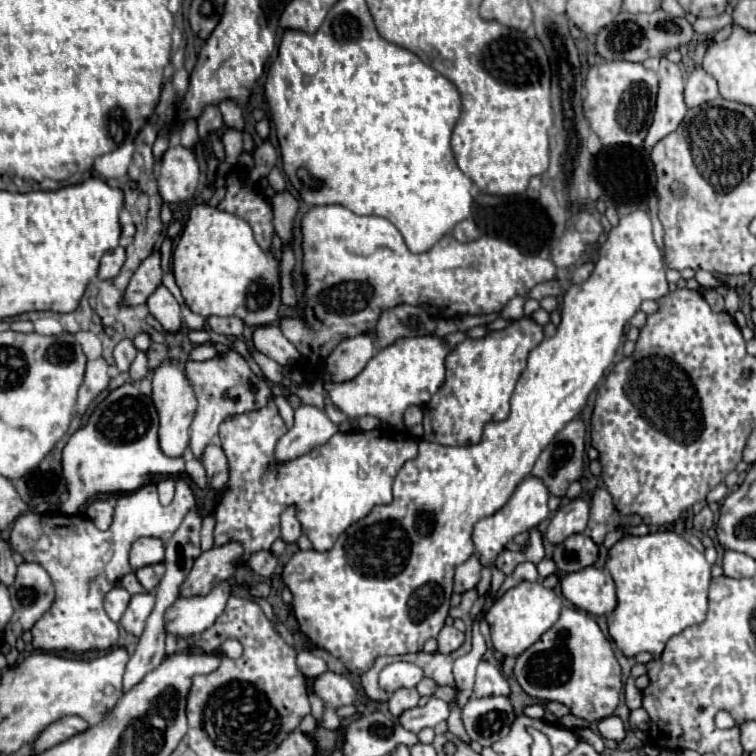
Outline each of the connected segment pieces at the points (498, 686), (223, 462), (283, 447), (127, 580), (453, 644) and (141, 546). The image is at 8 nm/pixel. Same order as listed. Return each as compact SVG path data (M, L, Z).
M482 661L476 671L476 685L474 685L474 695L476 697L488 697L488 695L510 695L510 685L504 679L502 671L488 663Z
M208 445L208 449L204 451L204 469L208 473L208 479L212 481L212 489L222 491L228 483L228 457L224 453L224 449L220 445Z
M312 405L298 407L294 427L288 429L286 435L278 439L274 451L274 463L288 463L308 453L310 449L326 443L336 431L338 425L334 425L320 409Z
M126 573L126 575L120 579L120 583L122 583L122 587L124 587L130 595L136 595L136 593L144 593L144 591L146 591L146 589L140 585L140 581L136 579L134 573Z
M444 625L438 633L438 653L452 653L464 643L464 633L452 625Z
M140 537L130 549L130 567L136 571L146 565L164 561L164 543L156 537Z

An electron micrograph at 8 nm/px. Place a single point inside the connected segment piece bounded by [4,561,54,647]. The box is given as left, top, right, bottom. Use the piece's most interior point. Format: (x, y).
(32, 593)

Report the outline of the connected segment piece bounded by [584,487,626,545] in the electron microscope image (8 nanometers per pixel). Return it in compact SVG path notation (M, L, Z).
M596 487L592 491L592 499L590 499L590 521L586 527L586 535L592 537L598 545L602 545L606 533L618 529L620 525L626 523L626 517L622 517L620 513L614 511L612 505L612 497L608 493L606 487Z

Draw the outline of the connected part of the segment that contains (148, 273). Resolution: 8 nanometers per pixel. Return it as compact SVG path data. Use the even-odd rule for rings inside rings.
M154 249L150 257L146 257L136 273L132 275L128 289L126 289L126 305L142 305L148 297L162 285L162 263L160 263L160 249Z

